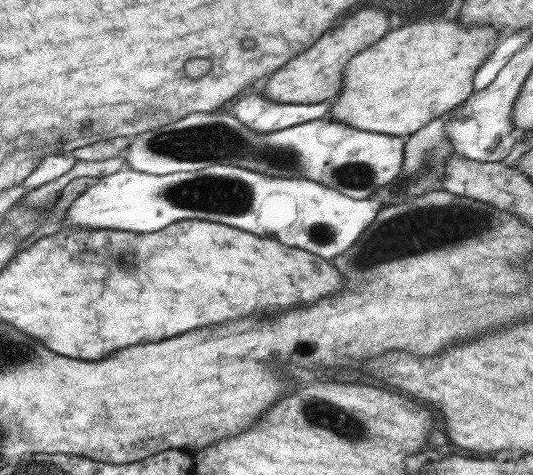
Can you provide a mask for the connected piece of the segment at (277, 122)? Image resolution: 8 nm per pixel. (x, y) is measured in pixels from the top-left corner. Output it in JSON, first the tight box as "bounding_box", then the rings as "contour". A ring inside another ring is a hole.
{"bounding_box":[227,95,332,133],"contour":[[[248,95],[227,111],[248,129],[268,133],[320,119],[331,108],[331,104],[332,100],[315,104],[279,104],[262,95]]]}

